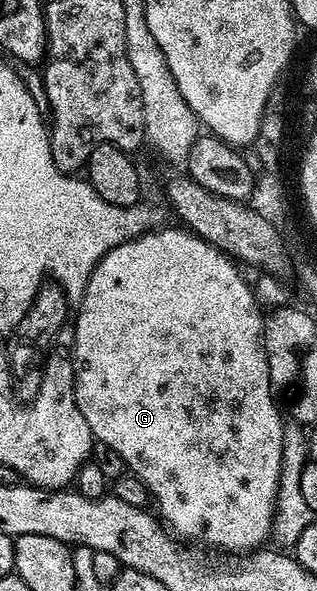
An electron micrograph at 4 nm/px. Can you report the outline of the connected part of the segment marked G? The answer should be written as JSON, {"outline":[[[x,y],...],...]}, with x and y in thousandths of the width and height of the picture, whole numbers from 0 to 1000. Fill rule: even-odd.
{"outline":[[[498,382],[451,398],[429,398],[413,408],[353,418],[281,465],[274,489],[237,526],[243,548],[230,553],[224,606],[237,679],[249,685],[249,699],[262,699],[287,726],[297,745],[375,766],[397,792],[467,827],[489,858],[495,851],[492,870],[549,907],[574,914],[612,912],[615,917],[650,919],[659,926],[688,926],[691,931],[710,932],[697,936],[808,932],[833,920],[823,919],[833,912],[852,910],[861,895],[905,721],[890,690],[868,673],[868,657],[849,629],[849,606],[836,596],[830,521],[811,513],[792,479],[760,467],[763,453],[710,426],[574,382],[521,382]]]}

